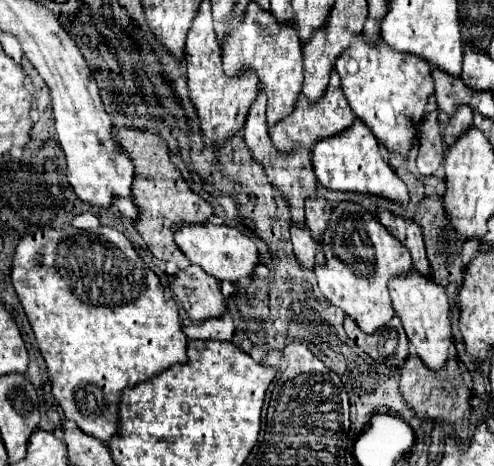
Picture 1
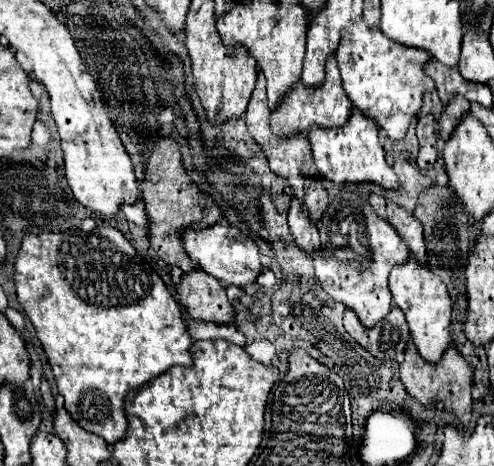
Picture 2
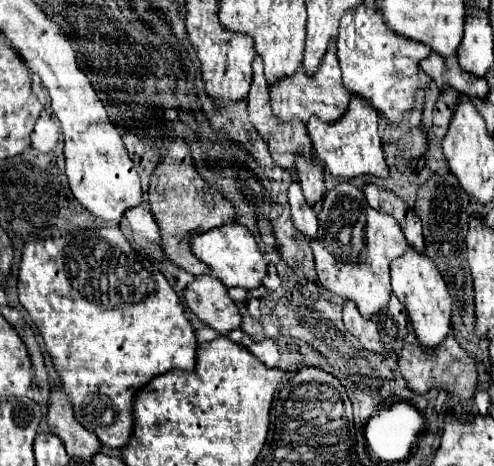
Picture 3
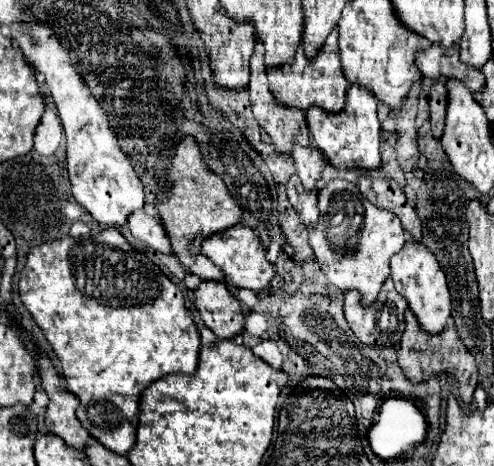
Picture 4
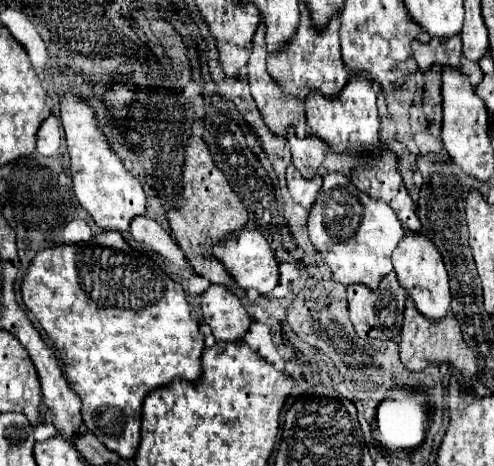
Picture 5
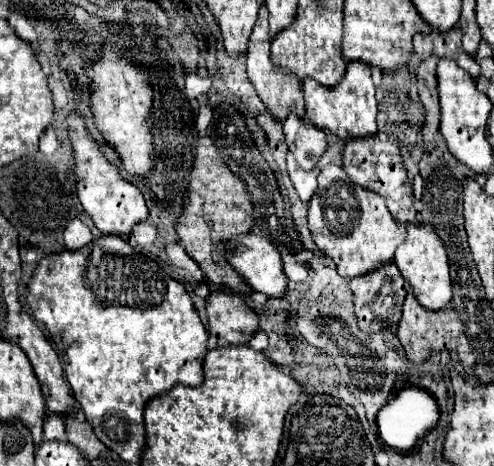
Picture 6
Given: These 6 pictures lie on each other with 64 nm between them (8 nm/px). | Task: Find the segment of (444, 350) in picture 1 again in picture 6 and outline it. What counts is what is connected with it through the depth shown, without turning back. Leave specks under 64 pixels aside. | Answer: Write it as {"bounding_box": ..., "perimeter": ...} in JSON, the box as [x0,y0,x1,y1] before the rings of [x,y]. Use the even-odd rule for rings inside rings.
{"bounding_box":[394,222,452,310],"perimeter":[[[418,222],[406,226],[406,240],[398,246],[394,254],[394,262],[400,268],[402,276],[410,282],[414,296],[424,308],[430,310],[442,310],[452,300],[452,280],[450,280],[450,264],[448,256],[444,252],[444,244],[440,244],[440,236],[436,236],[436,230],[430,224]]]}

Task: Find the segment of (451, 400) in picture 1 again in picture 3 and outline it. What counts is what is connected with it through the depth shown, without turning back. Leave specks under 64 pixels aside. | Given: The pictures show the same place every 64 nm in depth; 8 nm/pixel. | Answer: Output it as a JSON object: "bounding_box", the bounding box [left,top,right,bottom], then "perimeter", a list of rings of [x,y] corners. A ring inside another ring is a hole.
{"bounding_box":[398,326,478,412],"perimeter":[[[410,326],[410,332],[404,340],[404,346],[402,346],[402,352],[398,356],[398,366],[400,366],[400,372],[404,376],[404,380],[408,382],[408,388],[414,390],[414,392],[428,392],[430,388],[438,388],[438,390],[448,390],[452,392],[454,396],[460,398],[460,404],[466,412],[472,410],[472,402],[474,402],[474,390],[476,390],[476,380],[478,380],[478,370],[476,370],[476,362],[472,356],[466,354],[466,350],[456,342],[454,334],[448,334],[436,348],[432,348],[432,352],[428,352],[428,348],[424,348],[418,340],[416,340],[416,334],[412,332],[412,326]]]}

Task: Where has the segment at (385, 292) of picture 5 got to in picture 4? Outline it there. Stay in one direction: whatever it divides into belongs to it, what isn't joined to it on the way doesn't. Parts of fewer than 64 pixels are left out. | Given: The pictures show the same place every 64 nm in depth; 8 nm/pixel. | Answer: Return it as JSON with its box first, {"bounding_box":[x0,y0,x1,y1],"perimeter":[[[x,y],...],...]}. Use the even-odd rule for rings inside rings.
{"bounding_box":[344,276,408,346],"perimeter":[[[388,276],[380,296],[376,298],[376,304],[368,304],[368,308],[364,308],[364,304],[360,304],[358,292],[348,292],[346,304],[344,304],[344,314],[346,314],[346,320],[352,328],[352,332],[358,336],[358,340],[362,344],[380,344],[380,340],[382,340],[382,344],[398,346],[402,332],[404,332],[404,310],[406,310],[406,306],[408,306],[408,302],[396,292],[392,278]]]}

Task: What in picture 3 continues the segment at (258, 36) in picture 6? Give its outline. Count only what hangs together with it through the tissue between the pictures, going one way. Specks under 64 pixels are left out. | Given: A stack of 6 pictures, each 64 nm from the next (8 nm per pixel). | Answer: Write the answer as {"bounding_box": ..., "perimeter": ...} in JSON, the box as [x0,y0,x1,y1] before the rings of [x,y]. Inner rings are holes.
{"bounding_box":[248,56,312,172],"perimeter":[[[258,56],[254,58],[252,72],[254,76],[252,76],[252,88],[248,94],[248,118],[254,124],[254,128],[260,132],[260,136],[268,142],[276,166],[282,166],[294,172],[294,156],[302,154],[308,158],[312,154],[312,142],[310,142],[306,124],[300,124],[300,120],[276,120],[276,116],[272,116],[272,110],[270,110],[270,96],[268,96],[268,86],[264,80],[264,68]]]}

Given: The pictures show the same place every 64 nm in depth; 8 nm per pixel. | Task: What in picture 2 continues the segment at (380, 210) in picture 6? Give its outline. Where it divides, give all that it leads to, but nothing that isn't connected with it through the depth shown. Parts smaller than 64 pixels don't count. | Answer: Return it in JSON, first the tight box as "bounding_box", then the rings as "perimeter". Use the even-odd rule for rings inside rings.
{"bounding_box":[312,190,410,328],"perimeter":[[[342,190],[328,206],[328,212],[324,212],[324,220],[320,220],[320,240],[324,248],[312,252],[312,258],[316,278],[324,292],[346,308],[352,308],[364,326],[370,328],[380,322],[392,308],[392,294],[388,288],[390,268],[406,262],[410,256],[400,234],[388,224],[388,220],[380,220],[372,212],[366,198]]]}

